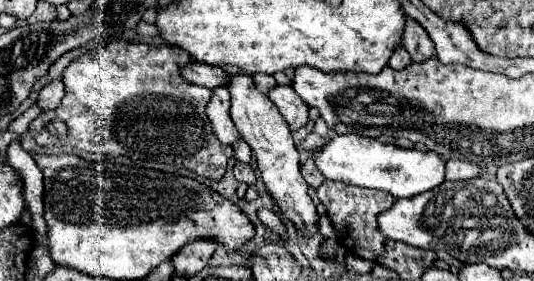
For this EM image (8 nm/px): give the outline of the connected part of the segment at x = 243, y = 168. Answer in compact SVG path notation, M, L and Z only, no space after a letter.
M236 162L236 166L234 166L234 176L236 176L236 180L246 182L248 186L254 184L254 180L256 180L254 170L252 170L248 164L242 164L242 162Z

